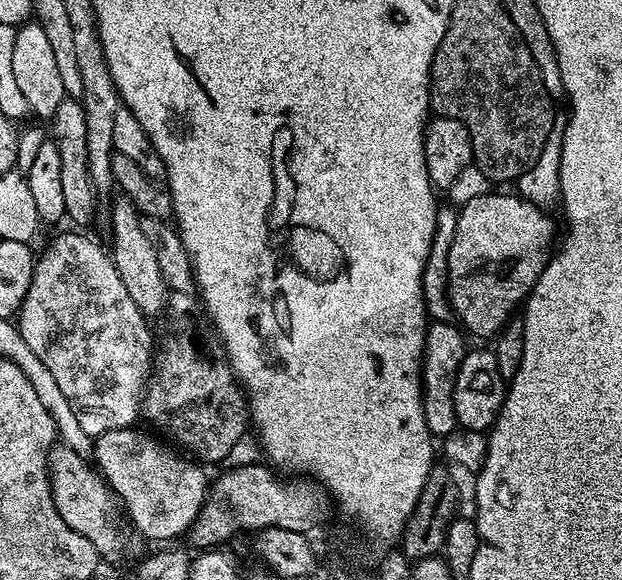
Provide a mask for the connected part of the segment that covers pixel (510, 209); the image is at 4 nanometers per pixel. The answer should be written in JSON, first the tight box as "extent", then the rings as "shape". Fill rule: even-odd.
{"extent":[448,192,557,339],"shape":[[[489,192],[475,196],[474,200],[461,205],[457,213],[457,227],[454,231],[454,242],[449,250],[448,262],[448,302],[459,325],[469,335],[477,334],[480,338],[491,339],[499,334],[534,288],[538,276],[553,253],[557,238],[557,223],[556,226],[552,223],[548,212],[516,192]]]}

